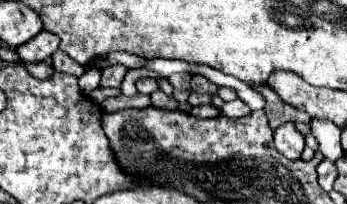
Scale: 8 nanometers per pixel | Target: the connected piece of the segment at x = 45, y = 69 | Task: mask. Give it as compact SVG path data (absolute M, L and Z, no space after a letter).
M32 62L32 64L24 64L24 68L26 68L32 76L36 76L36 78L48 78L48 76L54 72L54 68L52 68L50 64L46 64L46 62Z

